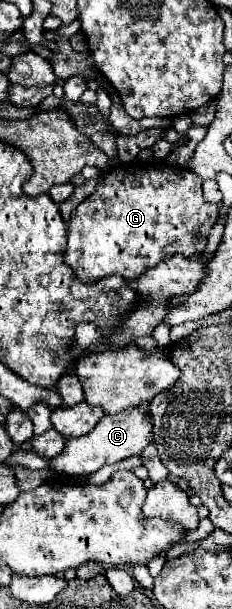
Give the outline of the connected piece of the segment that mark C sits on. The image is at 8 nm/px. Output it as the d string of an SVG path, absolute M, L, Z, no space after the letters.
M130 407L116 415L106 415L98 421L98 425L82 437L68 439L64 451L58 457L48 459L50 469L66 475L90 475L98 471L106 463L116 463L130 455L140 455L142 449L152 441L152 423L138 407Z

